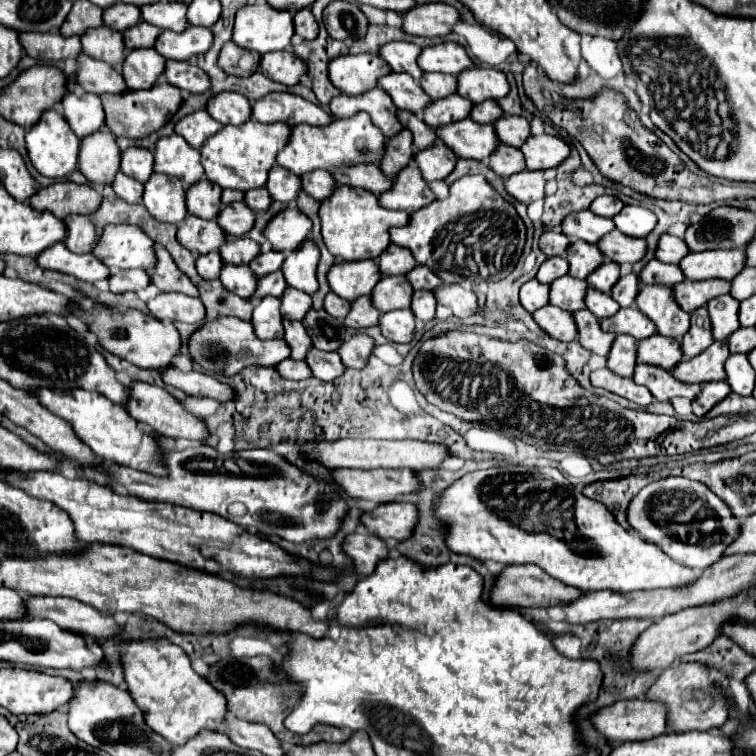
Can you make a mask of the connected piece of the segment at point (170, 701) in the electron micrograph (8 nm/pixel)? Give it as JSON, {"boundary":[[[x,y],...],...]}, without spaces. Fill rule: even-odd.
{"boundary":[[[158,639],[126,641],[120,643],[120,649],[128,691],[142,709],[146,723],[158,735],[164,735],[164,739],[174,745],[184,745],[204,729],[224,731],[224,721],[228,715],[224,695],[220,695],[220,691],[216,691],[192,669],[188,655],[180,647],[166,639]]]}

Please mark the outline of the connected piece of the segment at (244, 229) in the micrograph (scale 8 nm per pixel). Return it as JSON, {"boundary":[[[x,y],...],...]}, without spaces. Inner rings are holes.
{"boundary":[[[232,203],[220,211],[216,221],[220,227],[224,227],[224,231],[228,235],[242,237],[254,227],[254,215],[252,213],[254,211],[248,209],[246,203]]]}

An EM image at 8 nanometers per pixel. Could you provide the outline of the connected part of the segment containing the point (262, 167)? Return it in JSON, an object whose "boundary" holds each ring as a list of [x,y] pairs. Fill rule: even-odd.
{"boundary":[[[246,121],[240,127],[226,125],[220,133],[212,135],[204,147],[200,149],[202,153],[202,167],[206,171],[206,177],[228,189],[240,189],[240,191],[250,191],[256,187],[264,187],[268,181],[268,171],[276,165],[276,155],[284,149],[284,145],[290,139],[290,127],[286,123],[256,123],[256,121]]]}

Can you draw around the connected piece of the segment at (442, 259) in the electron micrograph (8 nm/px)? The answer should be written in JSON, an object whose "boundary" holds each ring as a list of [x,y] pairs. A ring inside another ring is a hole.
{"boundary":[[[468,175],[450,185],[450,195],[412,213],[406,227],[390,229],[392,243],[414,253],[444,283],[500,281],[506,279],[524,249],[526,227],[514,205],[506,201],[484,175]]]}

